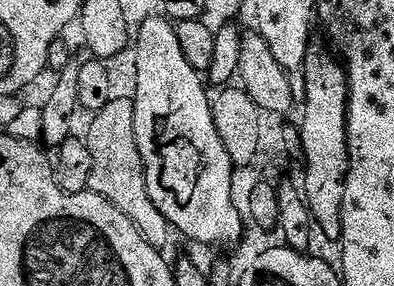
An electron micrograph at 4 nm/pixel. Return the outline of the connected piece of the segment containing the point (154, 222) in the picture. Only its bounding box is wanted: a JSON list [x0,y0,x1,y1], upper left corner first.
[85,98,171,249]

